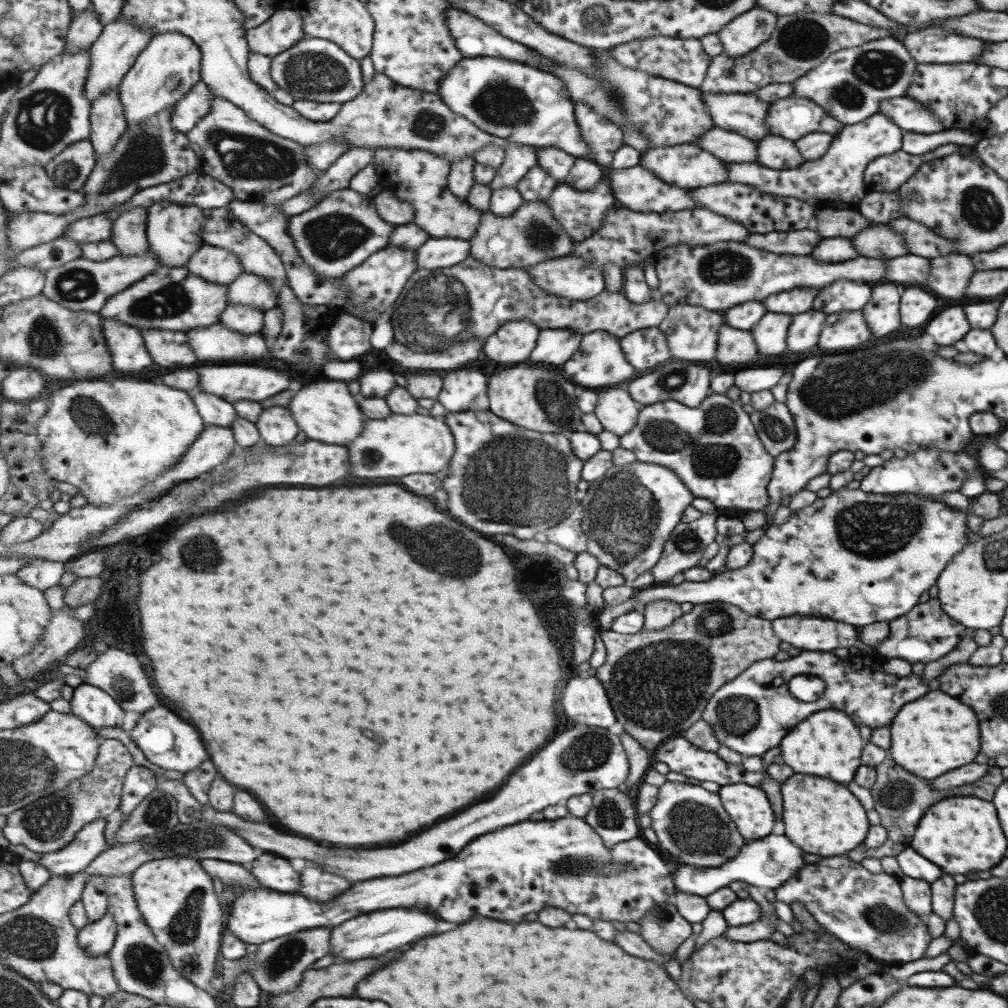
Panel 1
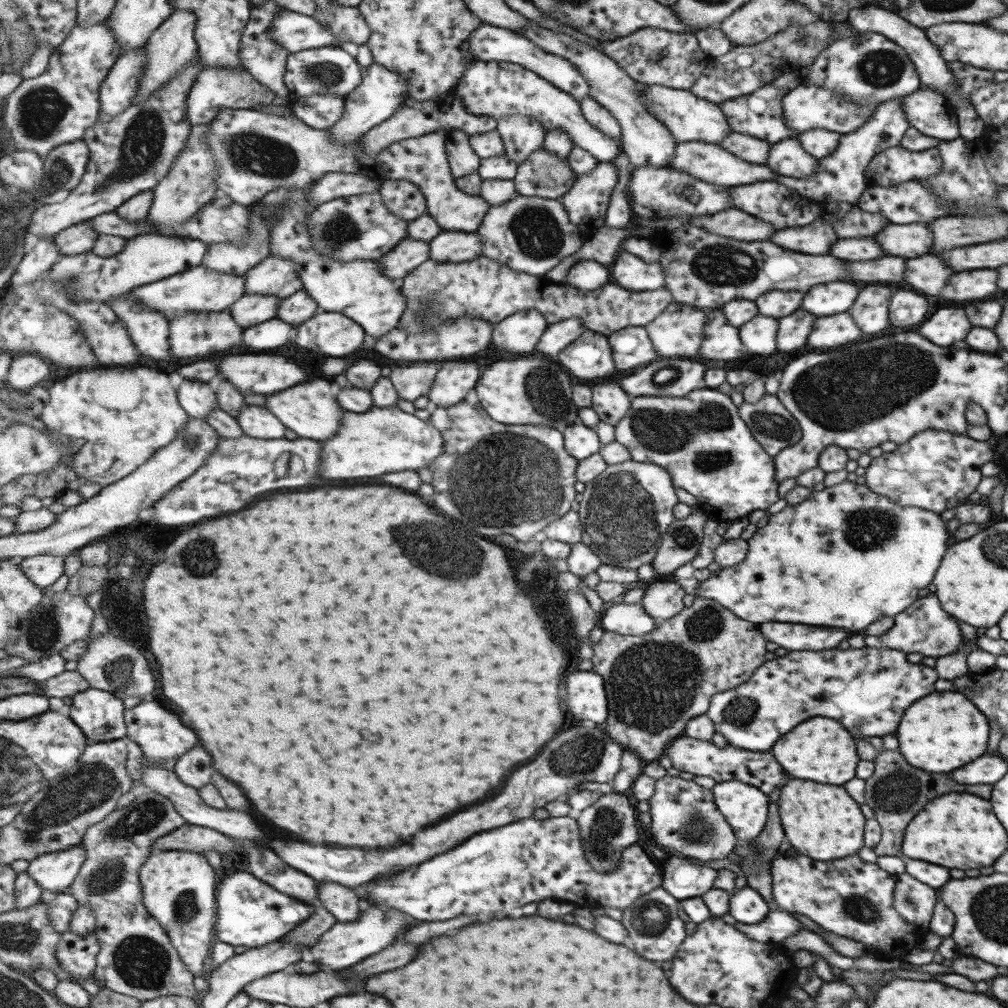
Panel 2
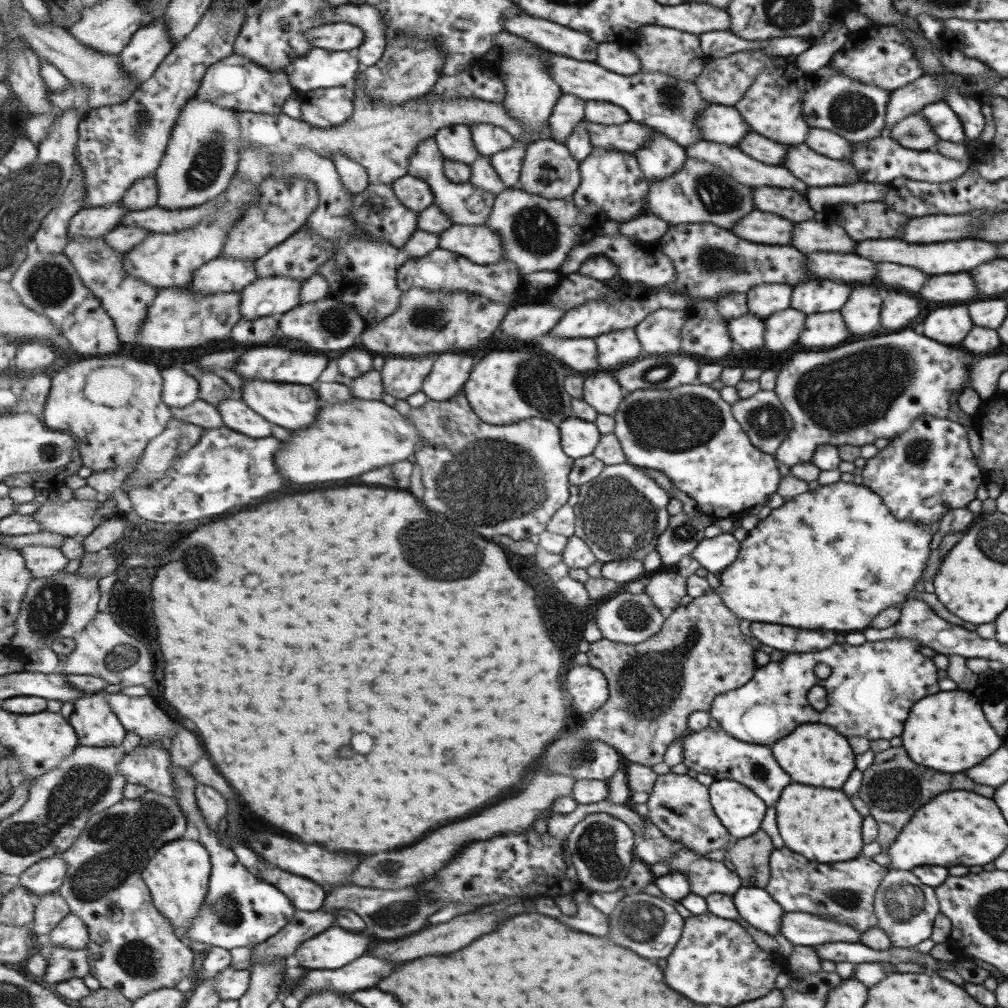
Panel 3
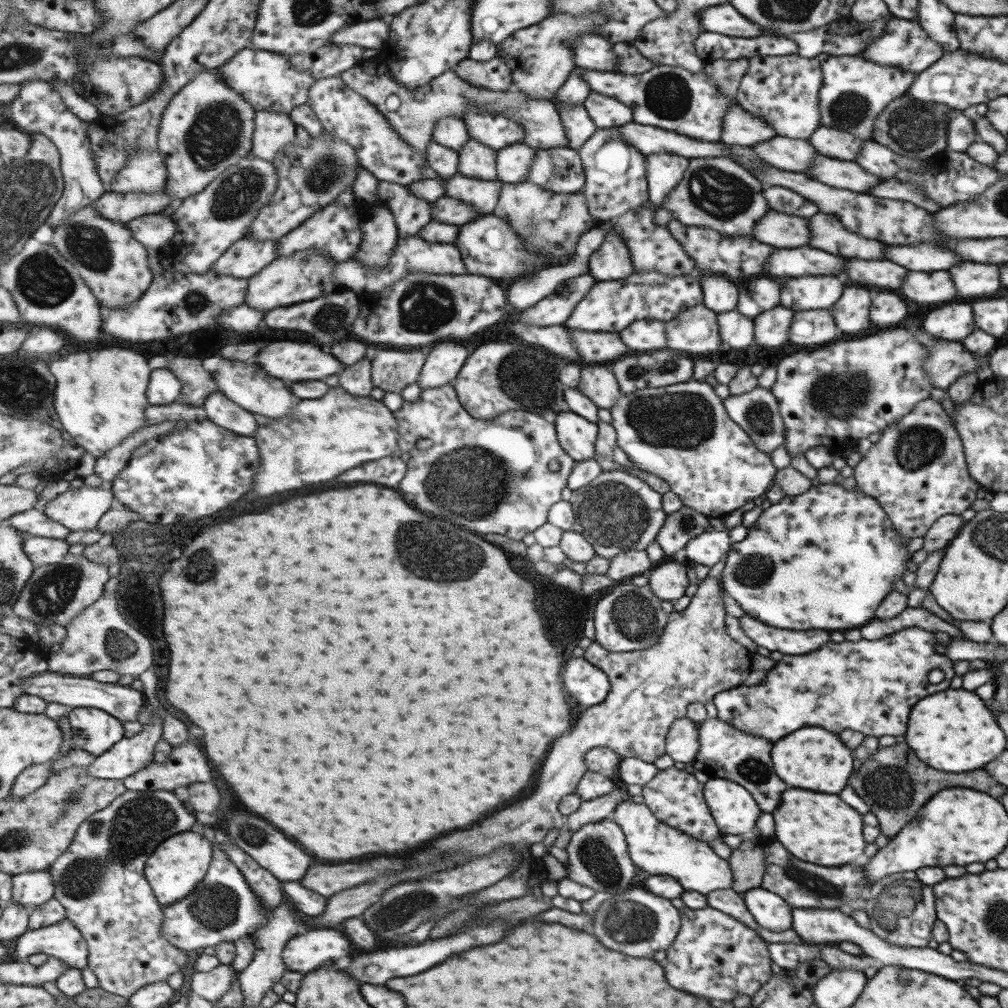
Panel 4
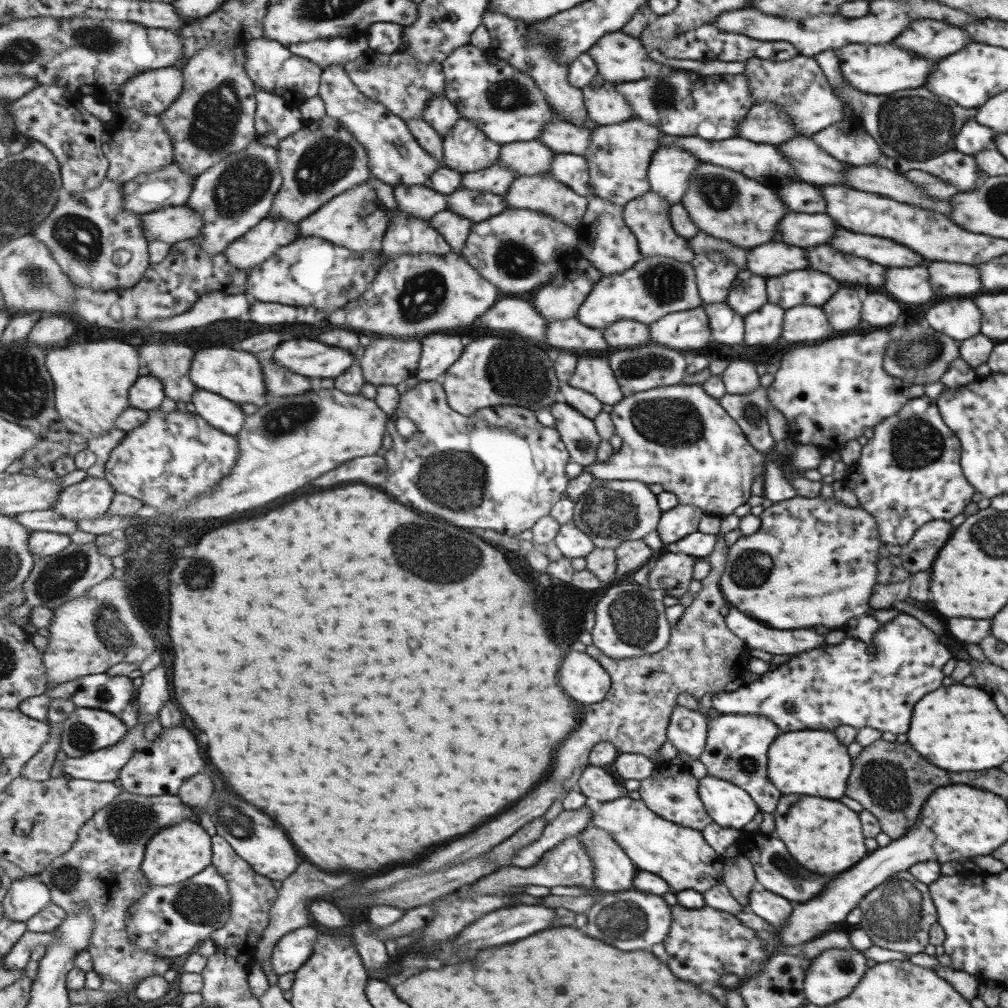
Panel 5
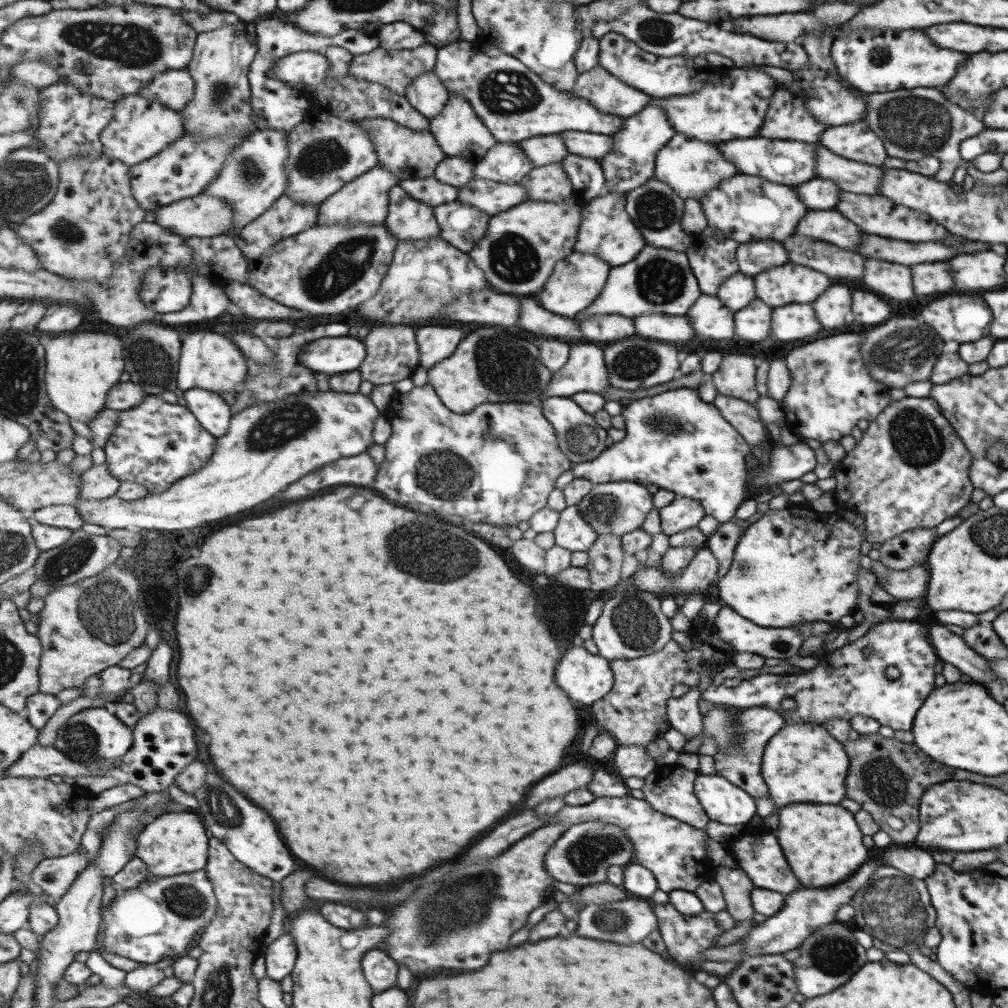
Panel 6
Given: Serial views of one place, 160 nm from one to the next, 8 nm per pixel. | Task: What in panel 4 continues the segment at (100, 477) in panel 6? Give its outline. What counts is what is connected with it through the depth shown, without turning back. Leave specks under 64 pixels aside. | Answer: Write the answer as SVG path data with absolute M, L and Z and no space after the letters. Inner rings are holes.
M82 485L78 490L68 490L46 504L46 515L64 524L69 530L98 528L103 515L117 502L114 492L100 487Z

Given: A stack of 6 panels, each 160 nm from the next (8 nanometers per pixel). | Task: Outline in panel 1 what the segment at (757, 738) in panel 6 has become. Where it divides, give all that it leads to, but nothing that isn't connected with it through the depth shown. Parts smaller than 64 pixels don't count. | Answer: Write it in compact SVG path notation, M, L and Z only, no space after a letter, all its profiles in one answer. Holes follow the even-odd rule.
M675 736L673 739L665 741L656 750L656 759L658 762L664 762L671 767L671 770L683 774L685 777L695 778L698 781L707 780L707 782L715 782L718 785L743 783L753 786L759 786L761 778L761 770L757 772L748 772L740 765L725 763L721 758L717 757L715 752L707 752L697 748L688 738Z

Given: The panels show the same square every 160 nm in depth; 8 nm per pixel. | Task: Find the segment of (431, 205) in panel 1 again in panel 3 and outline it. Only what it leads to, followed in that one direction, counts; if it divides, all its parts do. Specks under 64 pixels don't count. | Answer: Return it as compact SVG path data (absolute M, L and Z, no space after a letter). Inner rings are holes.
M426 138L420 142L416 153L411 156L408 174L420 178L429 184L435 195L435 204L447 216L450 216L450 219L455 222L455 225L485 225L496 202L496 195L493 195L491 192L485 192L471 181L452 181L446 175L444 169L445 161L446 158L441 152L435 138Z

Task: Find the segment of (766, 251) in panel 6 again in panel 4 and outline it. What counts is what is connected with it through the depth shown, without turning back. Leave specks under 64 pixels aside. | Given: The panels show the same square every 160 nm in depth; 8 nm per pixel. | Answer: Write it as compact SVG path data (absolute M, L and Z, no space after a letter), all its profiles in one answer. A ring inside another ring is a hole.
M815 248L775 250L765 264L765 272L771 276L835 276L843 270L845 260L819 252Z

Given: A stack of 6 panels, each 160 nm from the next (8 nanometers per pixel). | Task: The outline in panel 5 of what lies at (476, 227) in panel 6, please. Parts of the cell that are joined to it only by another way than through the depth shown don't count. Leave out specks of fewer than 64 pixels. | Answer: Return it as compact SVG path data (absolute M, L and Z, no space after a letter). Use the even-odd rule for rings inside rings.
M449 208L436 214L430 220L430 223L457 252L463 250L463 247L468 242L469 235L477 226L477 222L473 222Z

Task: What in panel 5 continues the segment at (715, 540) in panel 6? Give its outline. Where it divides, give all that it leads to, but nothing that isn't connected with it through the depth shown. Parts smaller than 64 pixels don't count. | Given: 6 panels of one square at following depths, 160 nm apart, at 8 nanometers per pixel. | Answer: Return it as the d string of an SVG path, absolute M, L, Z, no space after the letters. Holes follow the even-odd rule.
M719 532L716 534L716 543L712 551L710 552L709 556L706 556L706 559L709 566L711 566L711 571L708 572L707 575L705 575L705 578L700 581L700 589L697 591L696 597L693 599L693 602L686 608L686 611L683 613L682 619L679 620L677 624L674 624L672 626L672 637L669 641L669 644L664 648L661 649L659 652L656 652L653 655L643 655L643 656L632 656L631 658L622 658L622 659L614 659L610 656L607 656L600 648L597 648L597 646L592 643L591 645L588 645L585 647L585 653L590 654L607 670L607 674L611 676L611 688L612 690L608 692L608 696L606 700L603 700L601 703L597 704L591 704L591 706L585 706L585 718L583 718L583 722L581 722L581 728L565 742L565 744L561 744L561 748L557 750L557 760L553 762L553 772L551 772L551 778L553 780L567 780L567 782L570 783L570 781L577 781L577 776L580 774L580 771L582 769L586 768L590 764L590 755L592 754L592 749L594 749L597 744L600 742L611 742L613 743L618 750L623 752L635 752L637 754L644 754L645 756L649 757L650 759L659 753L660 750L664 747L664 744L668 742L668 726L671 723L672 716L674 713L674 710L676 710L677 706L679 706L677 699L680 698L681 694L684 694L684 692L688 692L689 694L692 694L695 698L701 698L703 694L716 694L716 692L723 691L723 688L731 682L731 680L735 680L741 672L745 672L747 670L747 660L750 659L749 655L749 648L747 650L743 650L743 641L738 637L737 635L733 636L729 630L727 630L728 625L723 624L723 616L719 613L719 608L725 604L725 600L723 600L723 596L721 596L721 590L720 590L720 576L725 568L725 564L727 562L728 558L728 547L725 547L725 544L723 543L723 534L720 534Z

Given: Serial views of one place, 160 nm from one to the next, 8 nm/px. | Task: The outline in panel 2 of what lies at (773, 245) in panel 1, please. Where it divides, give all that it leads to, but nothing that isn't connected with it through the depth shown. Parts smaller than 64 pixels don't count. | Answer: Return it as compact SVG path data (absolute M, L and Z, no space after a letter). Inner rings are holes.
M807 224L803 228L785 228L771 234L769 242L793 250L793 252L805 252L805 254L827 254L829 246L835 242L835 234L825 224Z

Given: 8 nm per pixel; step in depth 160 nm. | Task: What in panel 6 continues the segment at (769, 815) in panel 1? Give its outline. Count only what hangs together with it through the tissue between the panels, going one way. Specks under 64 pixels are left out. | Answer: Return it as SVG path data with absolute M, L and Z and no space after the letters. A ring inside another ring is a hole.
M698 776L696 793L709 820L719 824L743 824L755 814L755 804L751 796L747 796L744 789L725 780L725 777Z

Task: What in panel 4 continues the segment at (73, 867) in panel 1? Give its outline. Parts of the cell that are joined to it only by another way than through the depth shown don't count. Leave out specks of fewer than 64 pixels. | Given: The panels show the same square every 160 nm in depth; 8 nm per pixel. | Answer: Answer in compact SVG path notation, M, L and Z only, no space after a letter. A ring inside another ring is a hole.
M50 870L27 871L13 877L13 901L32 909L54 897L56 886Z

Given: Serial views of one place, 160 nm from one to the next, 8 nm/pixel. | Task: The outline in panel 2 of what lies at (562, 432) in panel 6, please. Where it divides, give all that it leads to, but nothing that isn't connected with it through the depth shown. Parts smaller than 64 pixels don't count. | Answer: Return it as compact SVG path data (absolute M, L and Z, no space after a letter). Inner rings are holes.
M569 425L564 431L564 446L580 462L600 453L603 444L595 429L586 425Z

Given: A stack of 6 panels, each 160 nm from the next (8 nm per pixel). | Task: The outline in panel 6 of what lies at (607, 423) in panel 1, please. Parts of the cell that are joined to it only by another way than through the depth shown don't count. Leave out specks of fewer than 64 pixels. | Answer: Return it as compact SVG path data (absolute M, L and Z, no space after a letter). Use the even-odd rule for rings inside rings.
M572 344L569 362L555 371L544 398L572 397L578 392L603 394L611 388L603 348L595 344Z

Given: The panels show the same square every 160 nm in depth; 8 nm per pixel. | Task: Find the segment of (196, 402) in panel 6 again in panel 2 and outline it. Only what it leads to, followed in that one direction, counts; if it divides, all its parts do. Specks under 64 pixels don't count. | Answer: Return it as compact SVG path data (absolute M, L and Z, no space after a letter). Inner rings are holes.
M247 405L237 416L246 436L259 439L285 438L287 428L266 406Z

